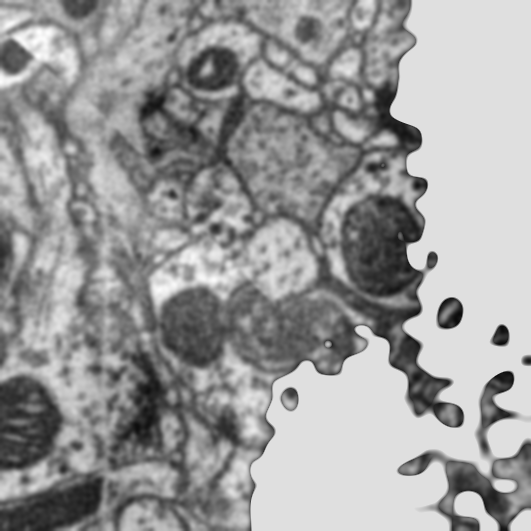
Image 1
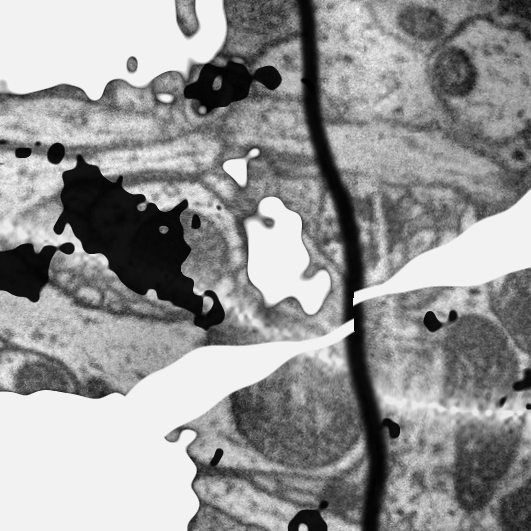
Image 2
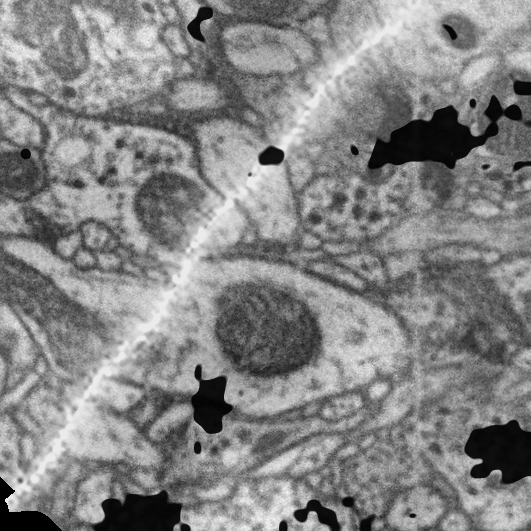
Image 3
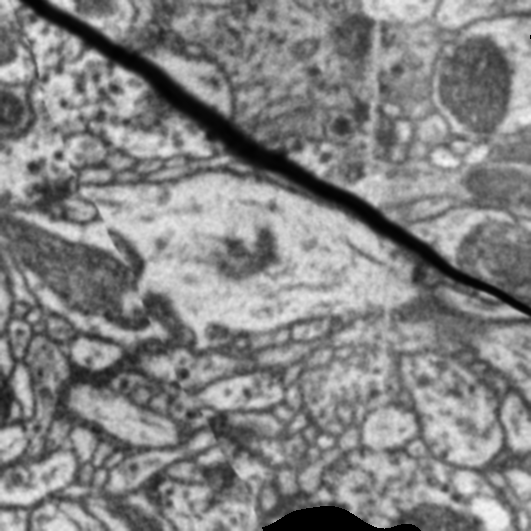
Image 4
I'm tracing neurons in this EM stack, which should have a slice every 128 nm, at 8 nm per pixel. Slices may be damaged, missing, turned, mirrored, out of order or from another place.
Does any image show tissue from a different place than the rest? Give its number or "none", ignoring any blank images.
none

